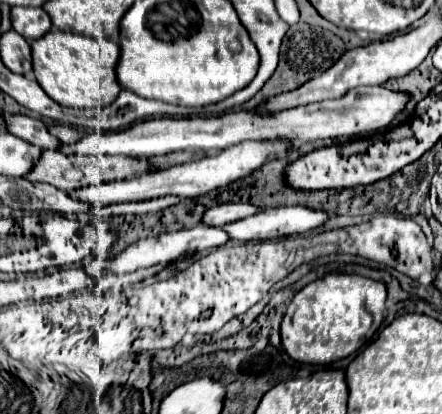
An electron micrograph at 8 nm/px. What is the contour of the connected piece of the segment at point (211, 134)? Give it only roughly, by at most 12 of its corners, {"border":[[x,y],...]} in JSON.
{"border":[[357,87],[277,115],[159,117],[91,131],[63,155],[217,153],[241,141],[387,129],[405,91]]}

